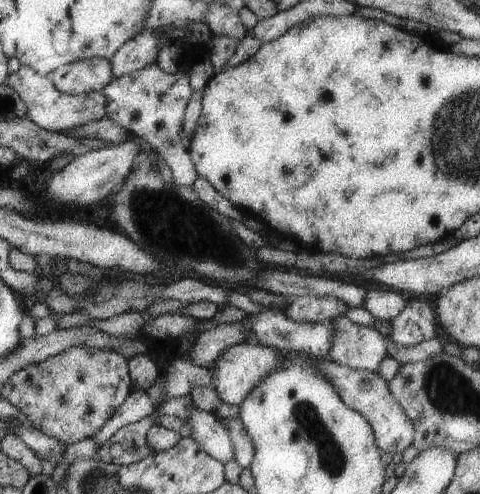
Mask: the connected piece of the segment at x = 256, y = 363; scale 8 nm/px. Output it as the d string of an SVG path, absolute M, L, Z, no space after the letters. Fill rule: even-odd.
M238 343L223 349L210 363L208 370L211 372L211 395L217 395L221 402L226 404L240 404L245 399L246 393L258 384L285 357L284 352L258 344Z

